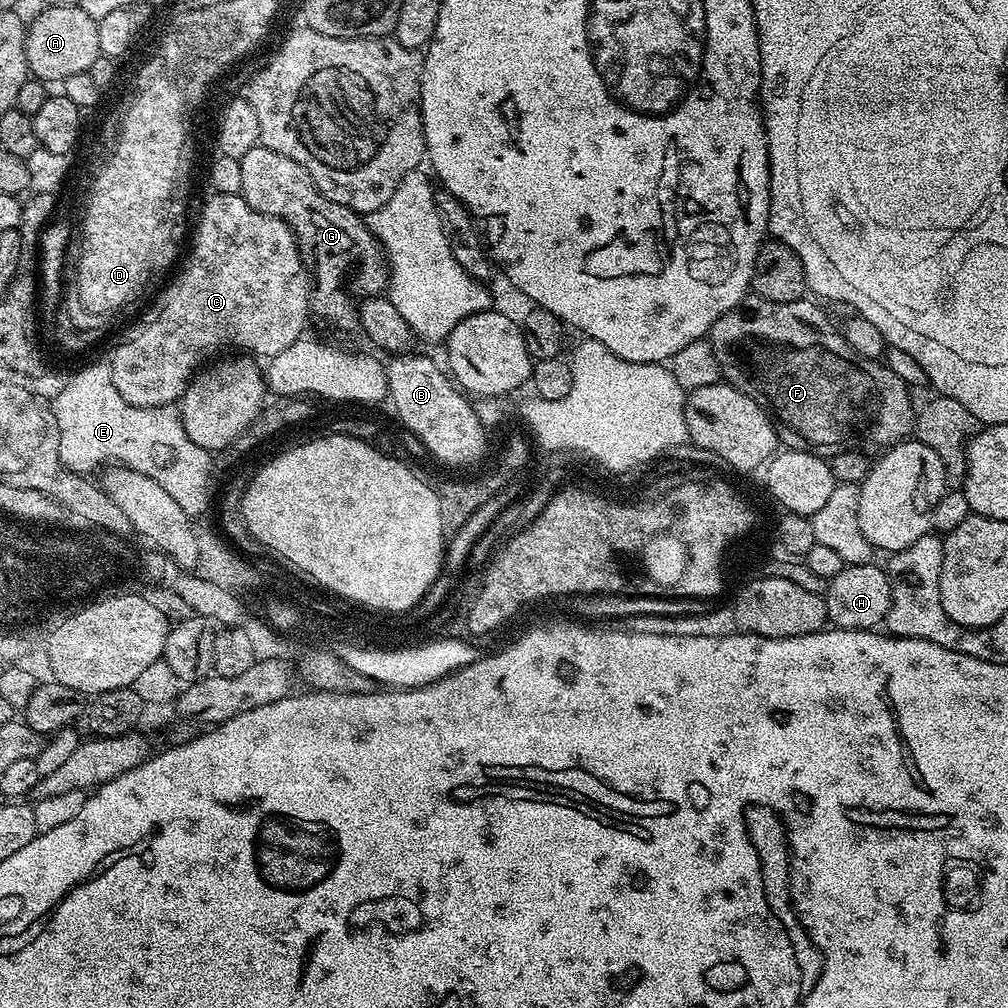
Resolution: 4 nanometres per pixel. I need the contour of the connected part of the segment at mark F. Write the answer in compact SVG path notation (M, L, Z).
M748 298L740 307L732 308L718 322L714 322L710 339L718 362L724 360L721 372L728 368L724 380L750 398L759 400L777 421L788 420L796 432L804 432L802 442L805 449L818 456L831 458L839 452L850 452L861 447L860 443L872 428L872 440L887 450L913 435L916 426L917 405L912 405L910 386L888 368L887 363L868 360L851 348L843 335L828 321L828 316L819 308L819 303L805 298L798 302L766 302L759 298Z

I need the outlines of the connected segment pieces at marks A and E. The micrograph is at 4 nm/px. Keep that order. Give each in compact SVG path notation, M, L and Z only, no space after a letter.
M54 5L52 8L38 13L28 28L26 38L29 73L37 80L63 82L66 78L70 78L70 74L82 74L89 71L94 64L94 60L101 56L98 44L99 26L97 21L83 7L77 5Z
M107 363L78 369L50 400L50 407L58 422L60 460L71 472L88 474L92 464L112 460L108 462L132 468L167 485L183 511L202 513L201 508L207 503L208 452L190 442L190 434L186 434L175 407L130 406L118 394Z

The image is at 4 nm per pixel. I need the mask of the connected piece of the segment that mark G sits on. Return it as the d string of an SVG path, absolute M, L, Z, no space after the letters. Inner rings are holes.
M257 146L241 158L240 165L240 195L244 201L262 214L284 220L296 235L301 257L314 273L314 287L310 292L311 311L340 328L355 329L358 301L381 295L390 284L390 269L384 249L368 229L365 217L346 206L330 202L330 198L320 193L306 169L298 166L294 158L286 158L286 154Z

